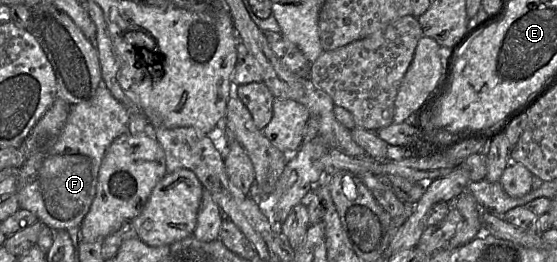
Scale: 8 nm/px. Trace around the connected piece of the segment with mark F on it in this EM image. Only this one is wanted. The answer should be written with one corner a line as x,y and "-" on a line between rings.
103,80
89,101
71,105
55,143
30,156
17,170
20,209
36,215
52,230
79,227
97,192
102,160
112,142
129,130
130,112
106,88

